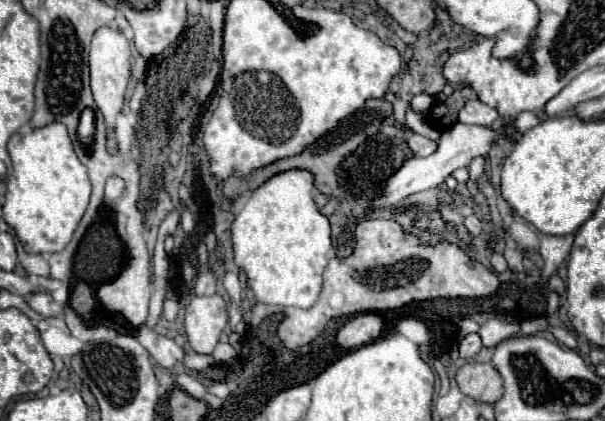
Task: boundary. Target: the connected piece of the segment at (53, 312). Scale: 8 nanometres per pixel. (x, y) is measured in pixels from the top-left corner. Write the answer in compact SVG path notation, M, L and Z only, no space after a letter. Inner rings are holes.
M33 292L33 294L25 296L25 300L27 300L27 304L29 304L37 314L41 314L41 316L45 316L45 318L49 318L49 316L61 316L61 312L63 312L63 306L57 304L57 302L51 298L51 294L47 294L47 292Z

